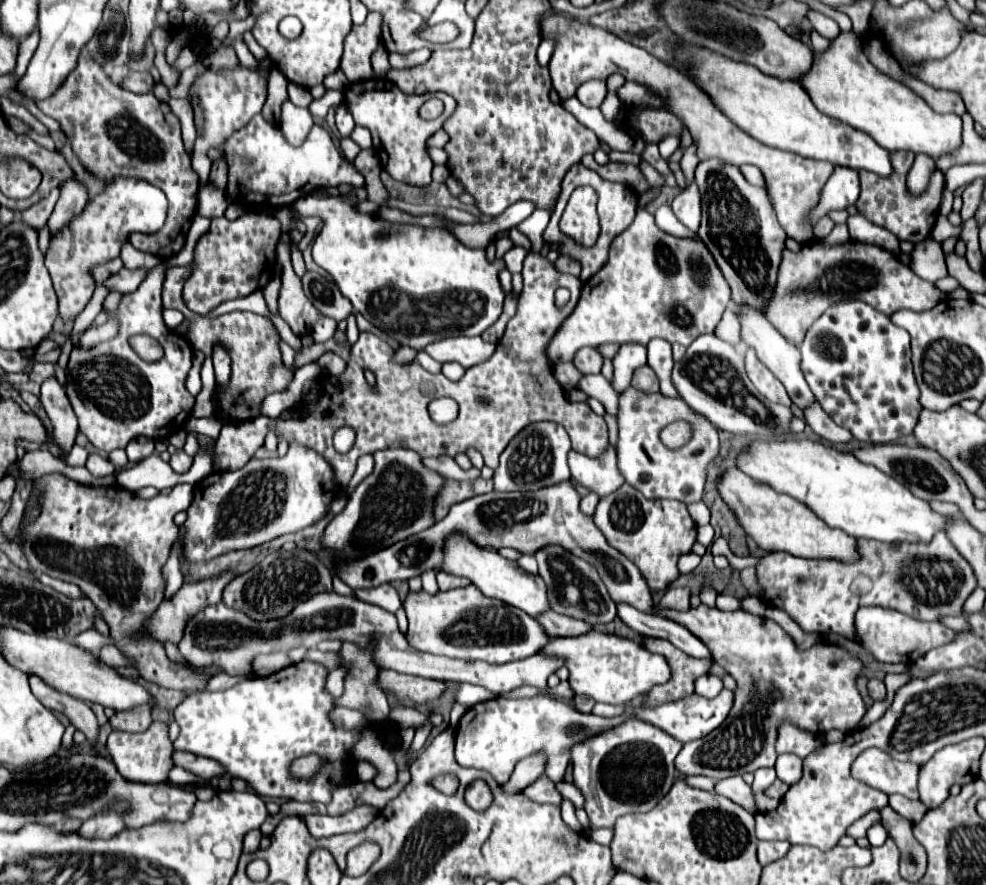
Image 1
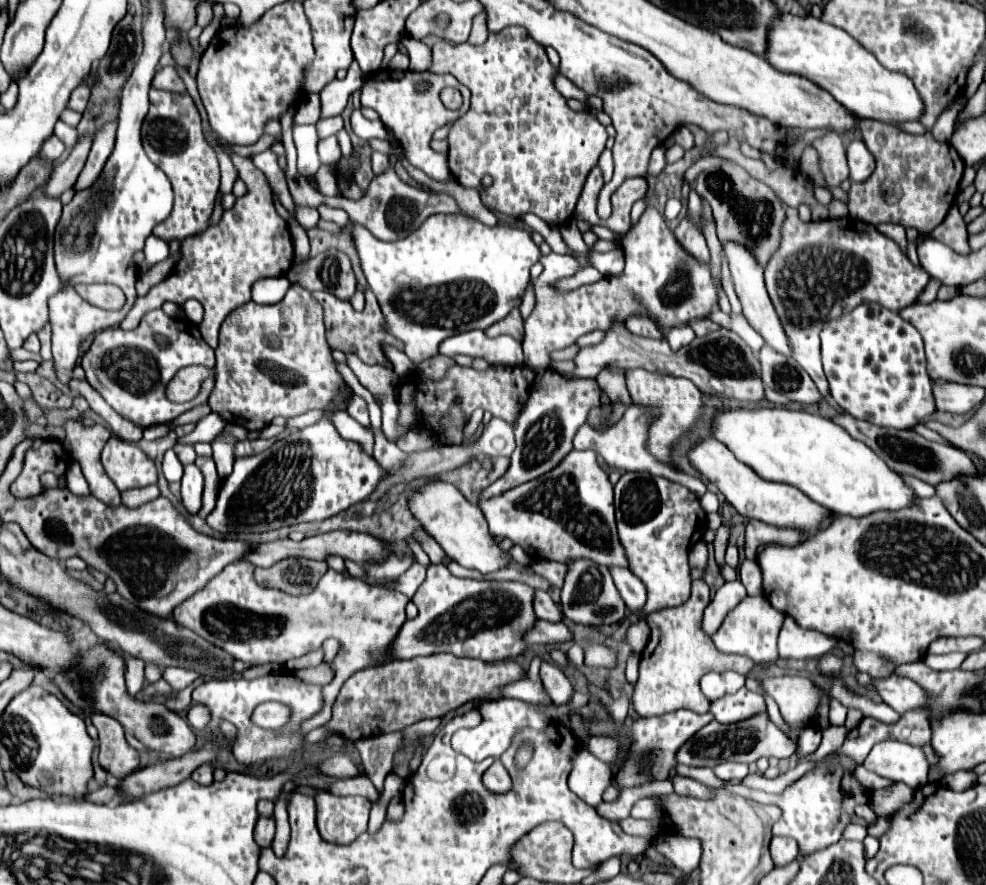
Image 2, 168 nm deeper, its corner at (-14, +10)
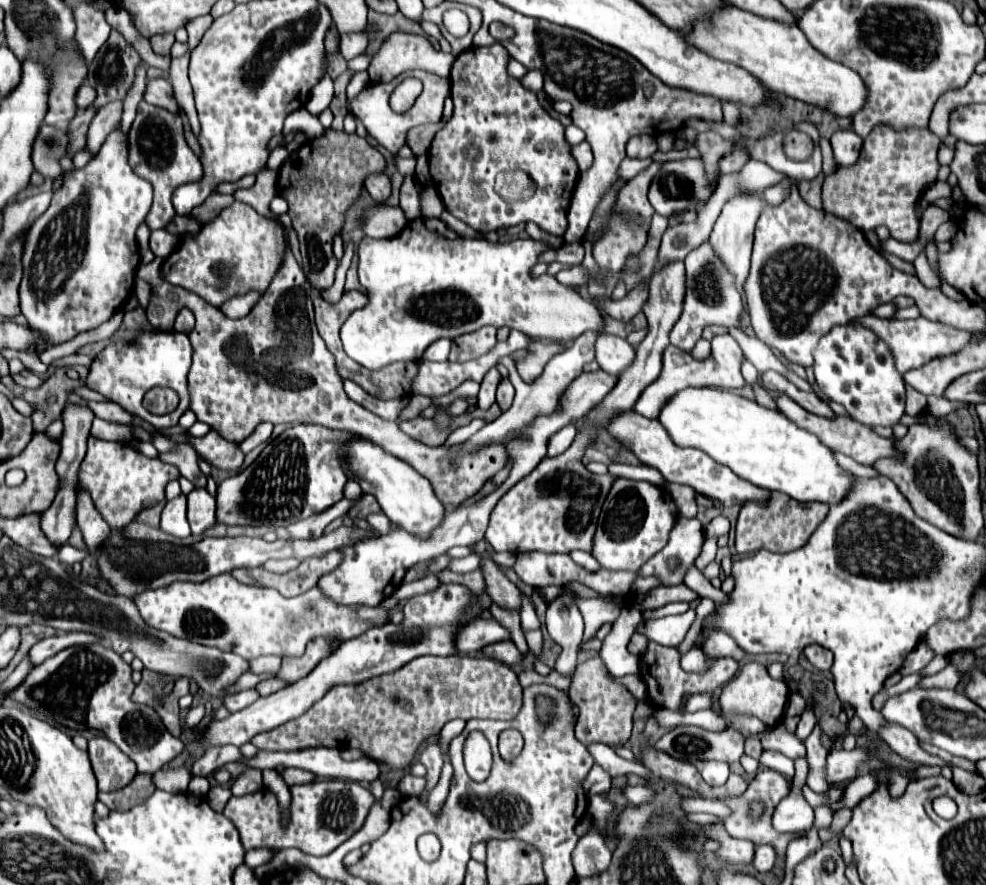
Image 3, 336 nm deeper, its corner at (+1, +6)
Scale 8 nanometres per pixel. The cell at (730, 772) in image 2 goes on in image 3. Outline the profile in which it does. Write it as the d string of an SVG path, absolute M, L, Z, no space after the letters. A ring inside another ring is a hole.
M701 761L697 763L697 769L705 783L709 785L723 785L729 777L729 765L719 761Z

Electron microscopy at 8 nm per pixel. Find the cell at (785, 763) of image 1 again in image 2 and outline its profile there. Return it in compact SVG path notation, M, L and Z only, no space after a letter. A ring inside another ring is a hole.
M814 725L814 727L806 727L800 735L800 743L798 743L798 755L808 755L812 751L818 749L822 741L822 731Z

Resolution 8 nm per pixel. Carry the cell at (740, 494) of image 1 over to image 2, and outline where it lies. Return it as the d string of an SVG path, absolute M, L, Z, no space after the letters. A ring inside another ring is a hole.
M702 439L694 443L688 451L690 465L704 475L710 483L718 487L718 491L724 495L724 499L740 513L750 519L760 519L764 523L772 523L776 527L796 527L808 533L816 533L824 517L828 515L828 509L822 505L816 505L810 497L800 493L798 489L792 489L792 485L784 483L772 483L758 477L748 465L738 461L734 453L720 445L716 439Z

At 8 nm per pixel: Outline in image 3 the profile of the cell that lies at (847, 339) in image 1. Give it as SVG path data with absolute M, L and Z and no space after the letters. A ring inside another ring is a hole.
M835 325L821 337L813 351L813 371L821 397L845 407L847 415L869 427L893 427L905 413L905 379L895 369L895 359L871 329L863 325Z

